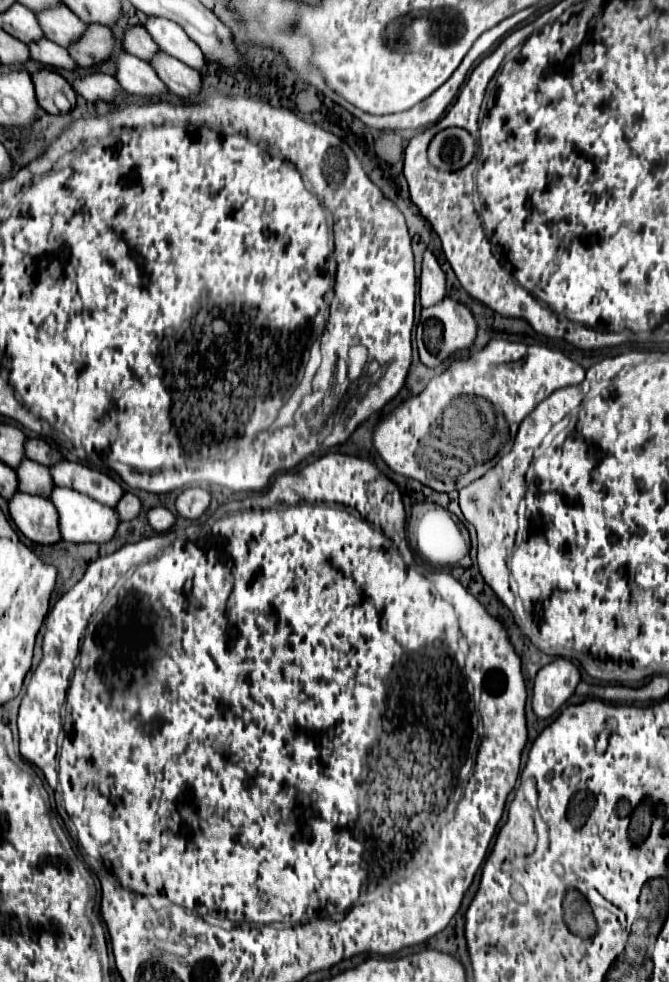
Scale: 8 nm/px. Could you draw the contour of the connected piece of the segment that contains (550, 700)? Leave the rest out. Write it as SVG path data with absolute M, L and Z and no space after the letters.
M555 659L545 665L533 683L531 707L539 719L547 719L573 695L579 683L579 669L569 659Z

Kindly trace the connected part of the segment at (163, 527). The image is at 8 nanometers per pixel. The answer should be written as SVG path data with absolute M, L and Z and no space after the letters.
M153 507L147 511L147 523L153 531L167 531L173 525L175 517L173 513L169 513L165 507Z

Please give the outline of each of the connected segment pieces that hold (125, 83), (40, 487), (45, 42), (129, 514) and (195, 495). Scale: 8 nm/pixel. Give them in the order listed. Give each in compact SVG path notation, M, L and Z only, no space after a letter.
M119 51L115 55L115 65L117 65L115 77L127 93L141 97L157 97L167 93L167 87L163 85L163 81L157 77L157 73L147 61L127 51Z
M23 459L19 463L19 467L15 469L15 473L17 473L19 491L29 493L29 495L49 497L49 493L53 489L53 481L51 481L51 475L47 473L47 467L39 465L31 459Z
M41 37L41 39L31 41L27 45L29 45L29 51L31 51L31 57L37 59L39 63L43 63L43 65L49 65L53 69L57 69L57 67L75 69L75 61L71 61L67 49L59 47L57 43L49 41L47 37Z
M125 493L125 495L121 497L121 501L117 503L115 511L117 511L117 515L119 515L119 521L131 521L131 519L135 519L135 517L139 515L139 511L141 511L141 501L139 501L133 493Z
M193 487L193 489L185 489L175 499L175 509L177 509L177 515L183 519L199 519L203 511L209 507L209 501L211 501L211 495L205 489Z

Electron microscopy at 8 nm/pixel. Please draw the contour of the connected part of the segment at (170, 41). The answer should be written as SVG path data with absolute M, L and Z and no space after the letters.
M147 17L145 29L159 45L159 49L165 51L167 55L177 57L179 61L191 65L193 69L201 69L205 65L205 57L199 45L175 21L169 21L165 17Z

